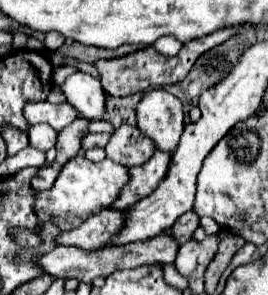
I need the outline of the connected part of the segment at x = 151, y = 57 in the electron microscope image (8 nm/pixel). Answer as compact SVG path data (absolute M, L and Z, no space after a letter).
M224 28L224 30L208 34L204 38L196 38L192 42L184 44L180 54L176 54L172 58L162 56L156 50L152 50L152 46L148 46L144 50L136 50L136 52L132 52L128 56L122 56L122 58L98 60L94 66L96 66L98 74L100 74L104 90L110 96L130 96L130 94L136 94L136 92L142 92L142 90L148 90L148 88L160 88L160 86L168 86L168 84L180 82L190 72L190 68L192 68L192 64L196 62L198 56L202 56L204 52L208 52L210 48L214 48L218 44L226 42L236 32L238 32L238 28Z

